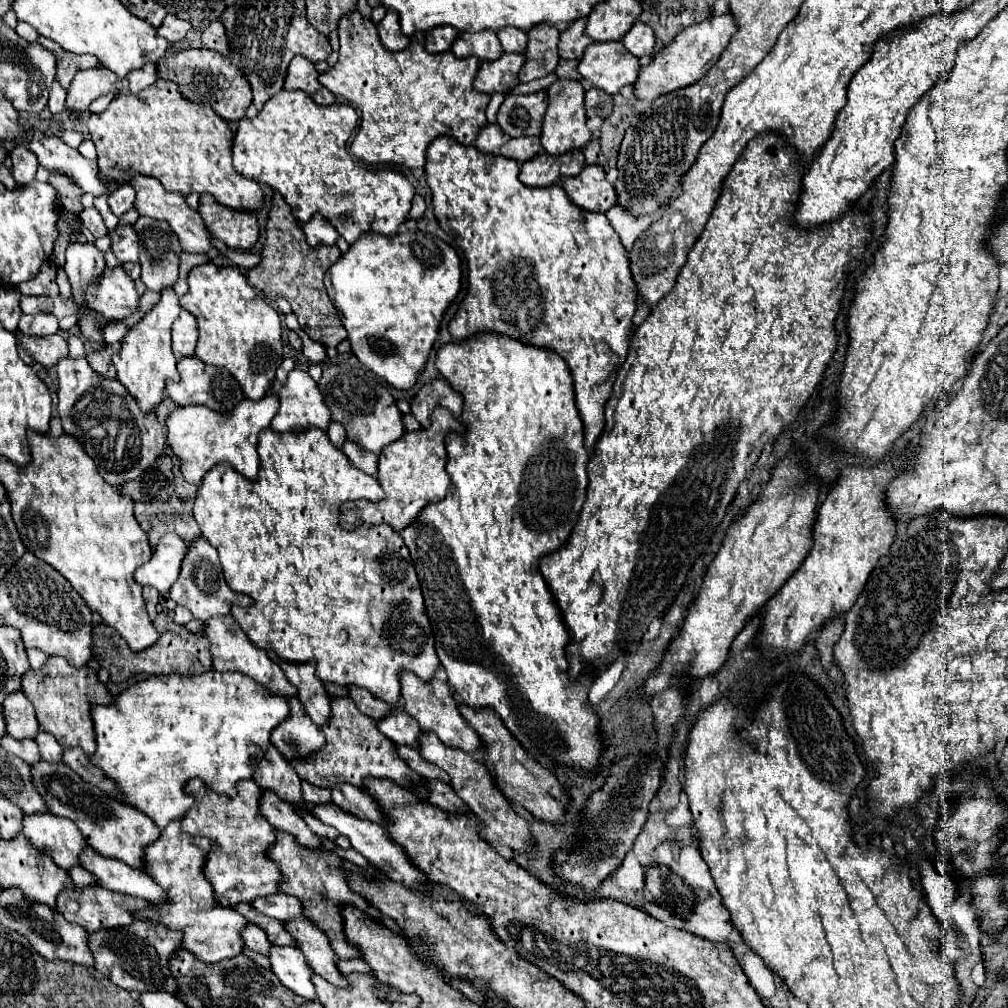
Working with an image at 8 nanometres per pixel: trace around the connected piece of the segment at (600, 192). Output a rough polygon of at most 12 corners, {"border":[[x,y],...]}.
{"border":[[601,165],[557,181],[571,201],[605,213],[617,201]]}

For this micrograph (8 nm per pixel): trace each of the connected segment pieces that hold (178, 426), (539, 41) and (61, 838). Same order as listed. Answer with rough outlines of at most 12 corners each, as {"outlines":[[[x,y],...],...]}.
{"outlines":[[[277,397],[217,413],[201,405],[167,417],[167,445],[185,481],[217,463],[259,473],[257,441]],[[535,25],[521,83],[551,75],[559,63],[559,31]],[[25,815],[21,833],[61,869],[87,845],[73,821]]]}

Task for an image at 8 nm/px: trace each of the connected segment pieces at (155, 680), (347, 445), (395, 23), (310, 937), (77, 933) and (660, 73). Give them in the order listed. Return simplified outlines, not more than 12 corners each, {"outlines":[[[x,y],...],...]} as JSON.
{"outlines":[[[243,673],[91,705],[89,761],[163,831],[233,797],[289,705]],[[345,441],[341,451],[357,469],[377,475],[377,455]],[[387,11],[377,25],[381,43],[389,51],[409,47],[401,33],[399,17]],[[307,919],[283,921],[309,967],[343,987],[325,933]],[[53,913],[53,939],[25,935],[45,959],[93,967],[87,931]],[[729,13],[683,29],[641,69],[635,97],[693,85],[719,61]]]}

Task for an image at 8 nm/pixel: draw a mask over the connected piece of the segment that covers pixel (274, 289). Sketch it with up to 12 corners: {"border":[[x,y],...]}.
{"border":[[273,191],[263,261],[249,283],[285,297],[329,347],[347,331],[323,287],[339,249],[311,249]]}

